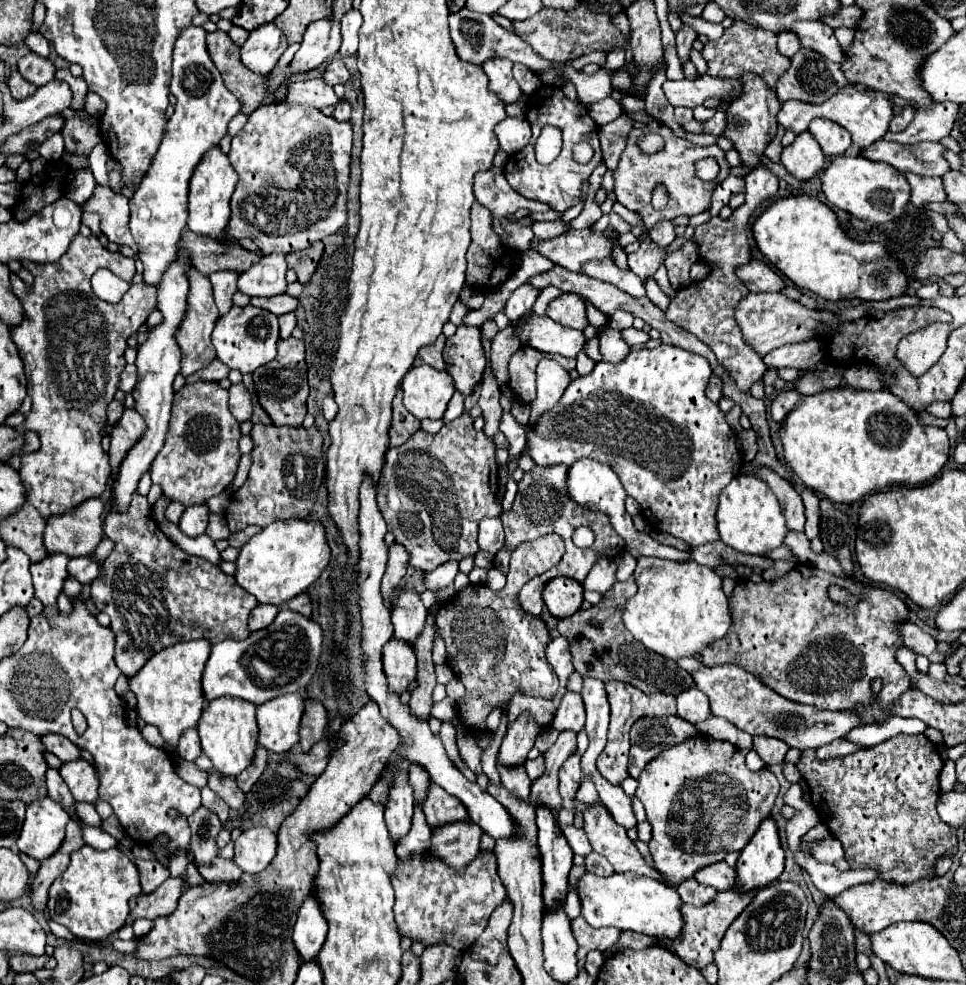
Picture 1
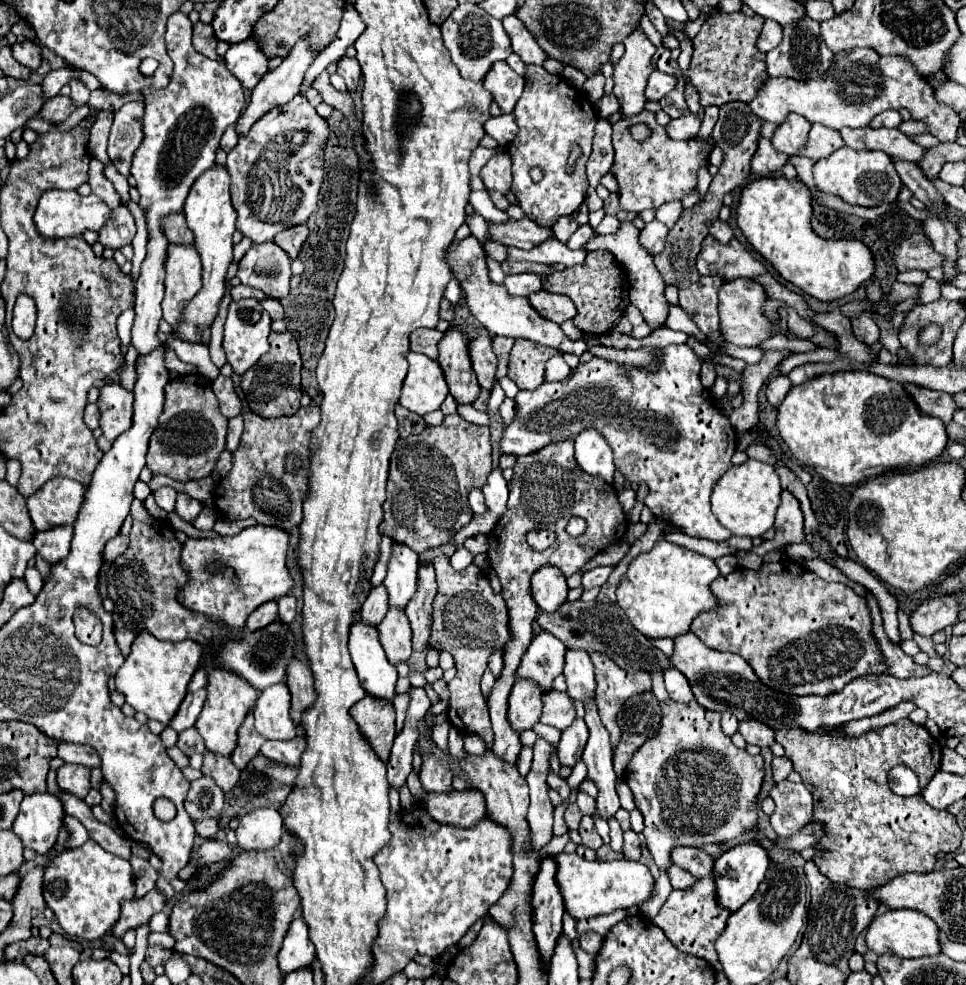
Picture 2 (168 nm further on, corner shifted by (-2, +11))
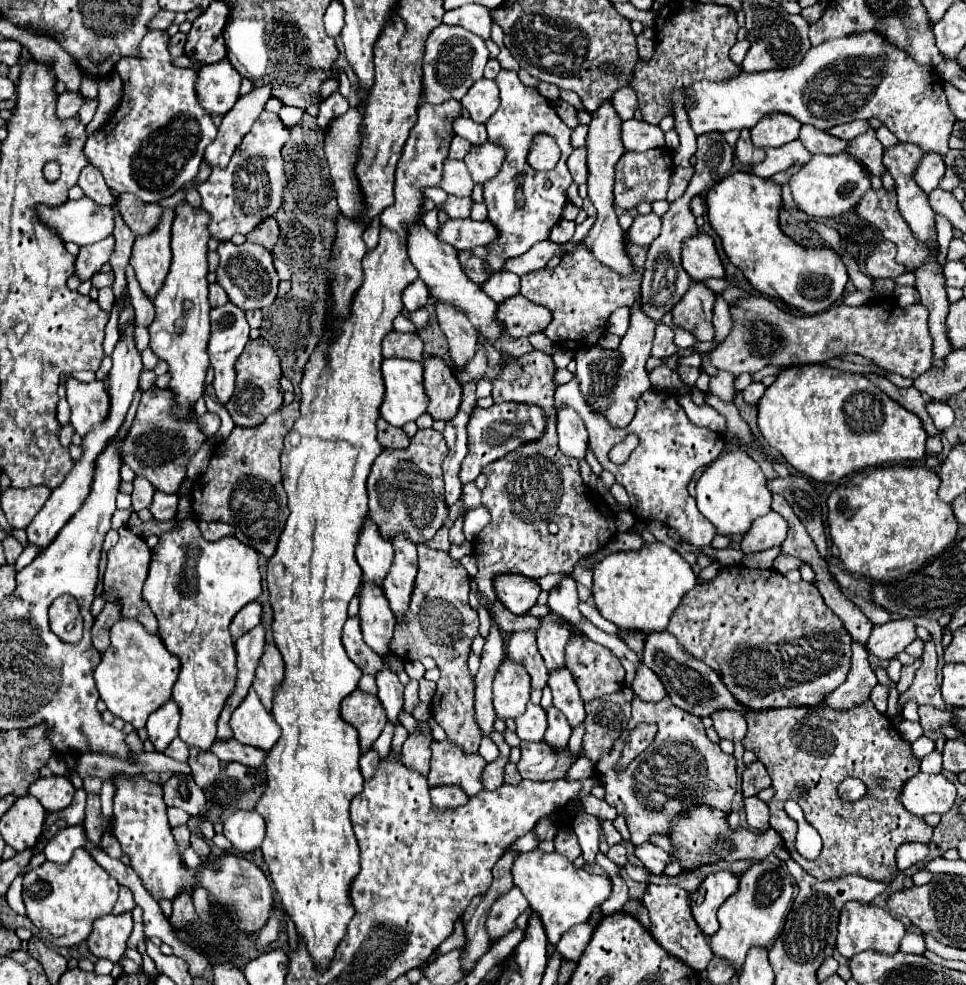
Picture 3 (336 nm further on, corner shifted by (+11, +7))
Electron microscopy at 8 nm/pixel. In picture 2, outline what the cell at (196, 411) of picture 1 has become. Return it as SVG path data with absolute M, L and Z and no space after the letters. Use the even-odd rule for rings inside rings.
M201 374L179 376L165 386L165 404L157 428L149 440L147 468L153 474L169 476L177 482L199 480L211 474L219 454L225 450L227 418L219 412L211 382Z

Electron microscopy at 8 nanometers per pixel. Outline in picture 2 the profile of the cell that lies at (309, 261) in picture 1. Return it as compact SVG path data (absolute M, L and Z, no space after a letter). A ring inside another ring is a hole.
M297 224L295 228L287 228L285 232L279 232L273 242L279 248L283 248L287 252L287 256L293 260L293 258L299 256L299 250L301 250L303 242L307 240L307 234L309 234L307 226L305 224Z

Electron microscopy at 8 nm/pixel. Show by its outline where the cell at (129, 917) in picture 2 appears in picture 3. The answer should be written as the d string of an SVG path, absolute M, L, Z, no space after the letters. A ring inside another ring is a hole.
M132 912L106 914L94 922L94 930L88 936L88 948L98 958L108 958L118 962L126 950L126 940L132 934L134 920Z

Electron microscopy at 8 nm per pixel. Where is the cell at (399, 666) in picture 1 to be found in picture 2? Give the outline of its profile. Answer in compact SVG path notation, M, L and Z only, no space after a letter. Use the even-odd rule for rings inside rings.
M401 608L387 610L387 616L379 624L379 642L391 664L407 662L411 656L411 626Z

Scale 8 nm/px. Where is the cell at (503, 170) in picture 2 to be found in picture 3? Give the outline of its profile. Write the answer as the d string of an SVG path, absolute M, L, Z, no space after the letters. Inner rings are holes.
M492 142L472 146L472 150L464 158L468 172L474 180L474 184L484 184L486 180L494 178L500 172L500 166L504 162L504 150L498 148Z

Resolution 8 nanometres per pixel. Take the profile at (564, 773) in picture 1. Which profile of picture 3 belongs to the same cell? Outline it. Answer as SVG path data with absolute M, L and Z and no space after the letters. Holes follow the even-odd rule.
M548 708L548 730L544 736L546 744L556 752L562 752L568 748L570 734L572 734L572 728L566 716L562 716L562 712L558 712L556 708Z

